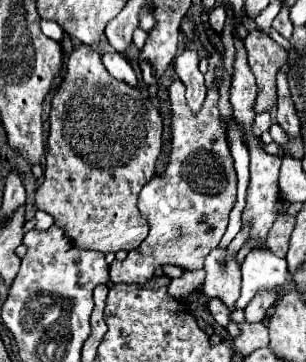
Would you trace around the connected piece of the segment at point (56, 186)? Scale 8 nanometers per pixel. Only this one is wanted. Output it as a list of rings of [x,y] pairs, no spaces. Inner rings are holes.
[[[76,46],[70,60],[68,60],[68,72],[66,72],[66,78],[64,78],[64,86],[66,88],[60,88],[54,98],[52,98],[52,110],[50,110],[50,136],[48,136],[48,150],[46,150],[46,170],[44,170],[44,182],[38,186],[36,190],[36,206],[48,214],[54,216],[54,224],[58,228],[64,230],[64,234],[78,246],[78,248],[84,248],[84,250],[98,250],[102,254],[108,254],[108,252],[118,252],[118,250],[134,250],[136,246],[140,246],[140,242],[144,242],[144,238],[148,236],[148,224],[146,220],[142,218],[138,206],[136,206],[136,200],[138,200],[138,192],[142,190],[142,186],[156,174],[156,160],[158,160],[158,154],[160,154],[160,148],[162,148],[162,118],[160,118],[160,112],[158,108],[148,100],[144,98],[144,94],[138,90],[138,88],[132,88],[128,86],[126,82],[122,80],[116,80],[108,74],[108,70],[104,68],[102,64],[102,58],[100,54],[90,48],[90,46]]]

